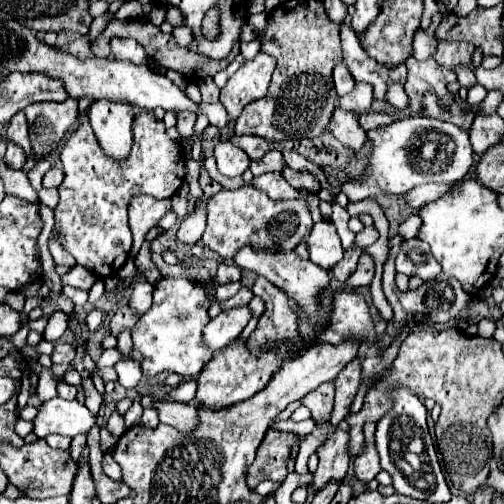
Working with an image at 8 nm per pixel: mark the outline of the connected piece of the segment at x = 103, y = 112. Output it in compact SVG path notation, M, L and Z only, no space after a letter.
M98 100L90 106L88 118L104 154L116 162L128 160L128 152L132 150L132 106L124 102Z

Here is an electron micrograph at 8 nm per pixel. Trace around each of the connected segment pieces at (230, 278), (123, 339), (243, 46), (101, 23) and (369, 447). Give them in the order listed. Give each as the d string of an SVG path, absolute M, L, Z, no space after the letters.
M222 262L218 266L218 272L216 272L216 280L218 284L228 284L228 282L234 282L234 280L240 280L240 268L236 264L228 264L228 262Z
M124 330L118 336L118 350L122 354L122 360L132 360L130 352L132 352L132 338L130 338L130 330Z
M260 36L254 38L252 42L240 42L240 52L244 60L252 60L260 52Z
M108 14L94 18L94 22L92 22L92 26L90 26L90 32L88 32L88 40L90 40L90 44L94 44L94 40L100 38L100 34L104 32L104 28L106 28L106 18L108 18Z
M366 422L364 424L364 452L354 460L354 472L358 476L360 482L370 482L382 468L380 468L380 460L376 456L376 444L374 444L374 432L376 424L374 422Z

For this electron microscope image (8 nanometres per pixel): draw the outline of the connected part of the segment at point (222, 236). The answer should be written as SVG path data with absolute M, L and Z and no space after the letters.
M250 184L240 190L220 190L218 194L210 196L206 212L208 224L202 242L210 250L218 252L224 260L232 260L238 248L244 248L246 244L256 250L294 250L312 230L310 210L304 200L274 202L264 192L254 190Z

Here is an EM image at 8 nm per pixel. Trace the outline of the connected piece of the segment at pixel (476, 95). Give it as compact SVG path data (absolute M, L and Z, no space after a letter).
M479 83L468 90L467 102L474 106L480 106L487 95L487 90Z

